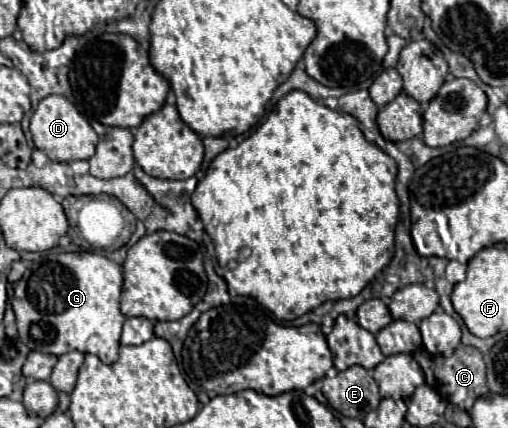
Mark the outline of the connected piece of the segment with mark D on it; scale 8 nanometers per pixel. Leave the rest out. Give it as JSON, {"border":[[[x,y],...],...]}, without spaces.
{"border":[[[49,95],[39,101],[33,117],[31,117],[31,135],[37,149],[45,151],[51,161],[75,161],[89,159],[97,147],[97,135],[89,121],[77,111],[77,107],[61,95]]]}

